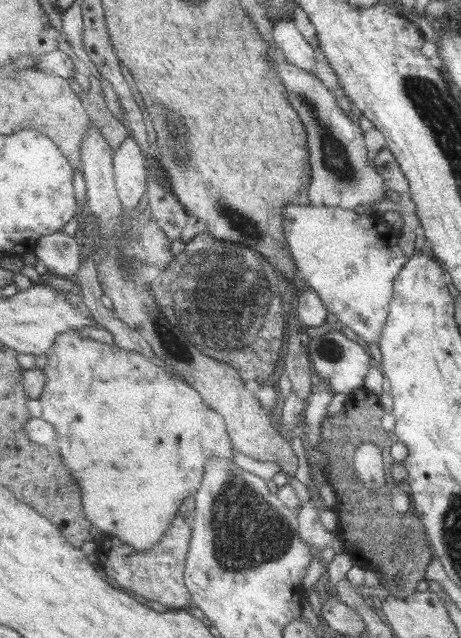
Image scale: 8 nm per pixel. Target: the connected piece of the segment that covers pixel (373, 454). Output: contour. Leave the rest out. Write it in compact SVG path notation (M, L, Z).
M361 444L352 462L354 475L366 487L376 490L386 483L385 462L381 451L374 444Z

